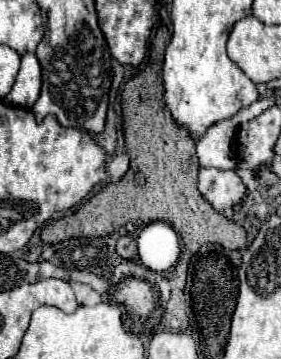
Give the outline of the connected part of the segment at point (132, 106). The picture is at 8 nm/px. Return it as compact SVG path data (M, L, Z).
M159 26L155 38L149 46L149 58L157 62L147 62L137 76L133 76L123 88L123 132L125 132L125 146L131 156L131 166L127 174L119 182L110 183L95 196L91 196L73 216L59 218L41 230L41 240L45 244L55 244L69 238L93 238L93 236L109 236L123 228L127 222L135 224L137 228L163 220L177 230L181 242L185 246L181 254L181 262L175 266L175 276L171 278L173 298L167 306L165 320L169 328L183 332L187 328L187 316L183 310L183 286L185 286L185 272L187 272L187 258L197 252L197 246L207 242L221 244L227 250L243 250L247 248L247 232L235 224L233 220L219 214L209 202L201 196L197 188L197 172L199 162L195 154L195 140L185 126L179 126L167 104L163 102L163 80L161 80L161 62L165 48L169 44L169 30Z

